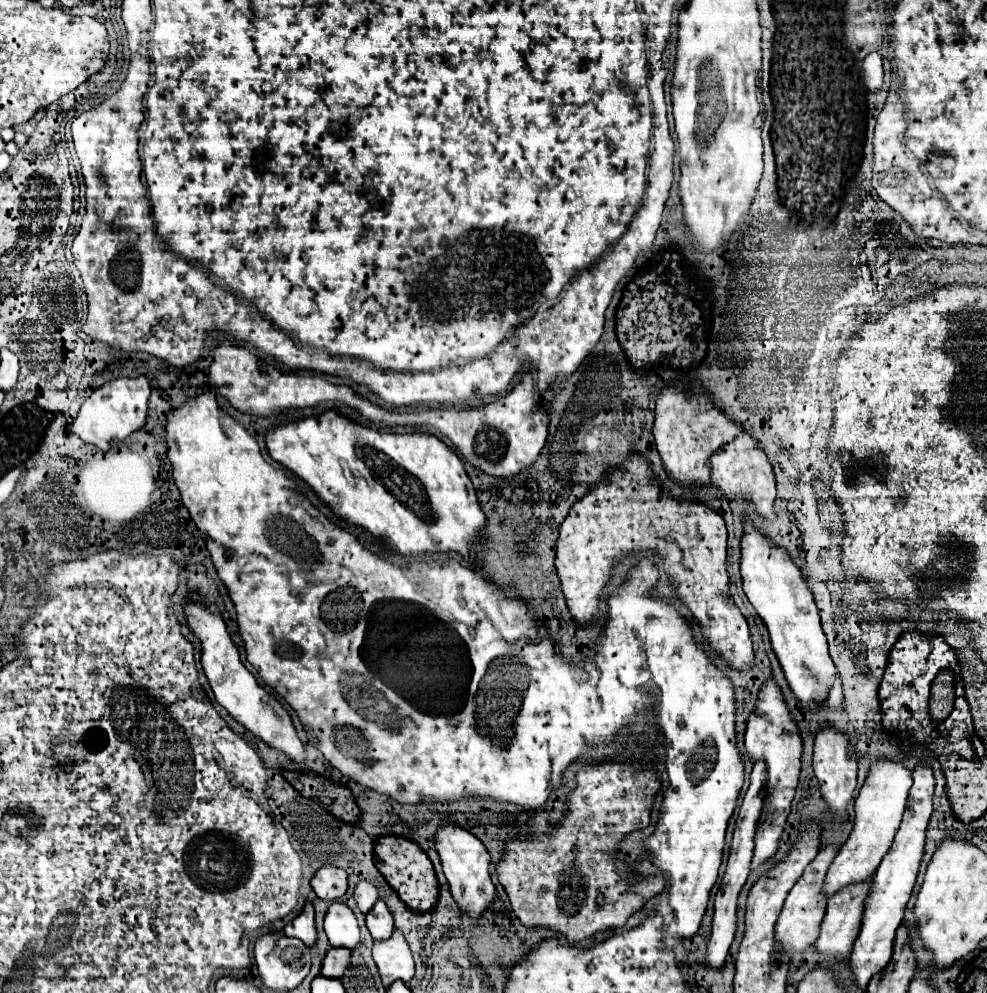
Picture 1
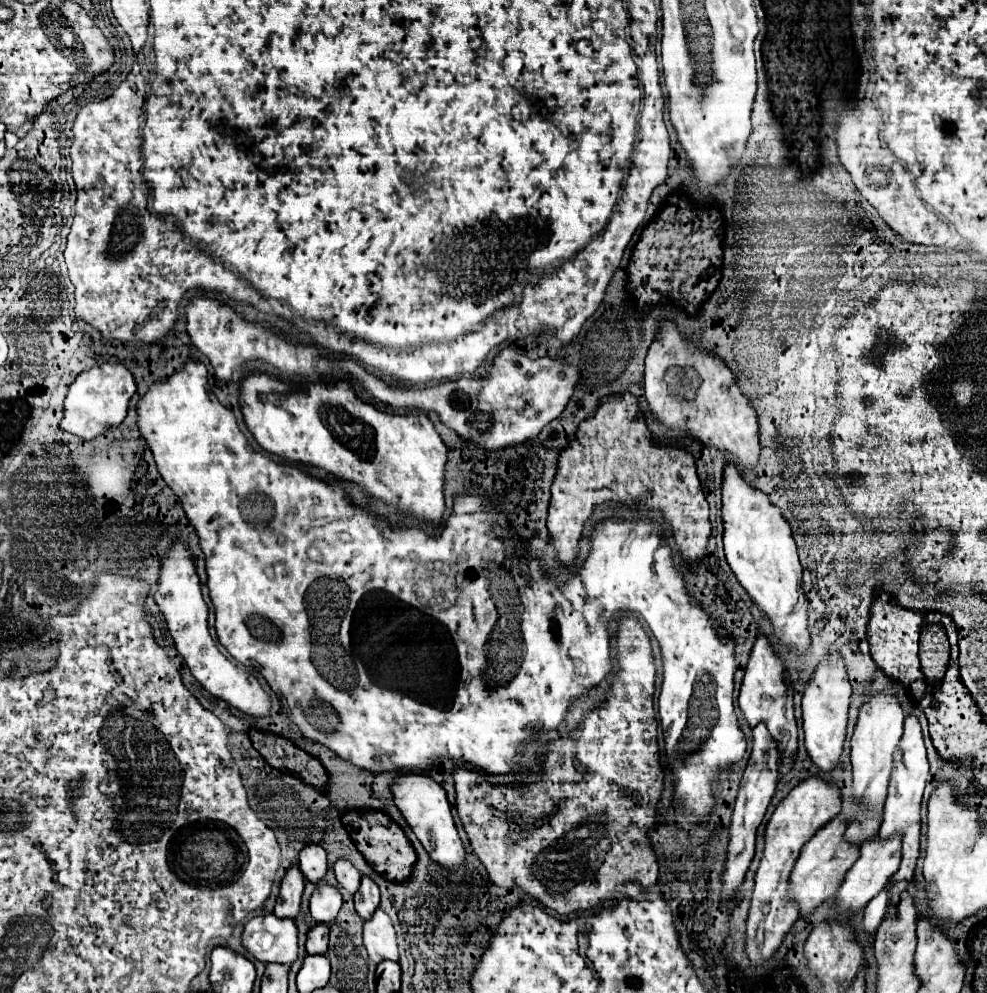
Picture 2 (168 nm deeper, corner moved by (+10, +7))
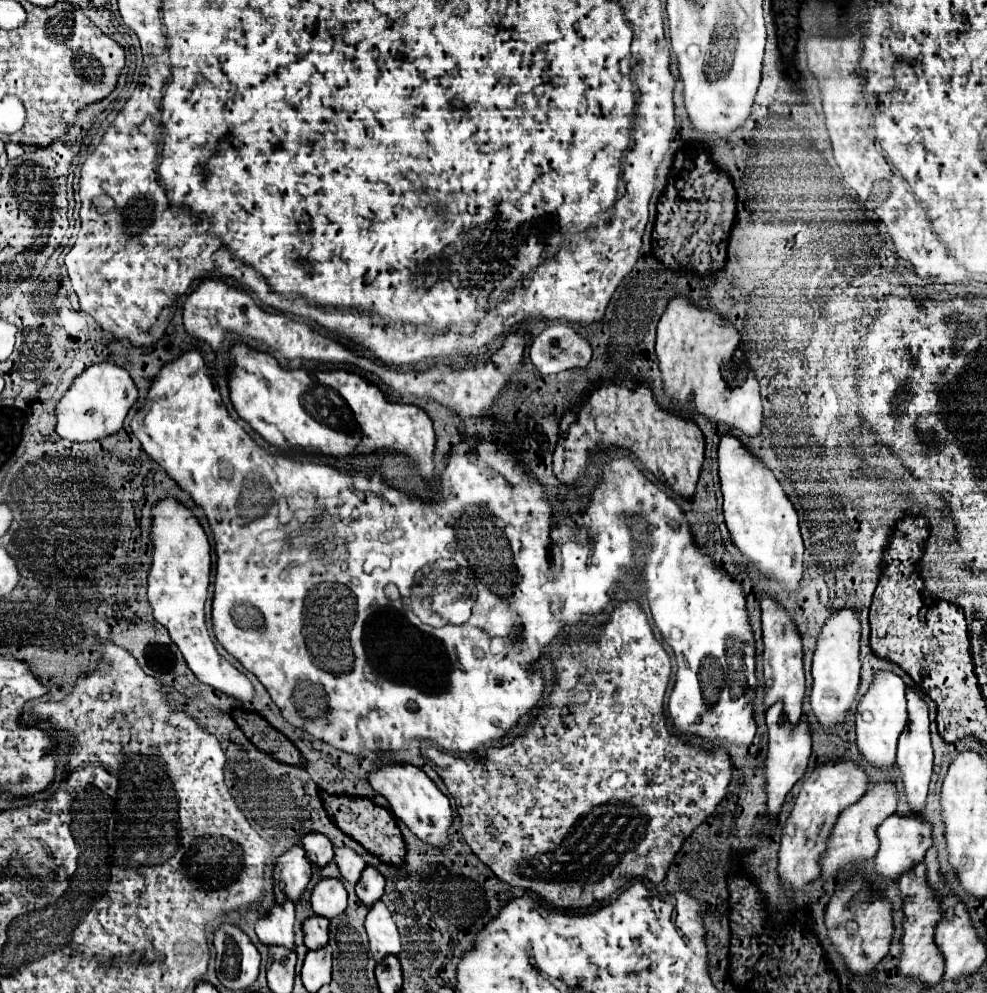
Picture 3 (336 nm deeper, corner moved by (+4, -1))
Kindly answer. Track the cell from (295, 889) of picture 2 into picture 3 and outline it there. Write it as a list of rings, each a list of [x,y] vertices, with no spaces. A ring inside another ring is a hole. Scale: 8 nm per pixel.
[[[292,847],[282,857],[278,857],[274,867],[274,879],[276,879],[276,901],[282,905],[284,901],[296,903],[306,885],[310,883],[310,863],[304,855],[302,847]]]

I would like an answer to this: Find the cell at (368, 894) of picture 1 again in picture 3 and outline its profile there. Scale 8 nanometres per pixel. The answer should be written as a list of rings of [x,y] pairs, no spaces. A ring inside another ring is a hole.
[[[334,849],[334,861],[346,881],[350,881],[352,885],[360,881],[360,873],[364,871],[366,863],[358,853],[354,853],[352,849]]]

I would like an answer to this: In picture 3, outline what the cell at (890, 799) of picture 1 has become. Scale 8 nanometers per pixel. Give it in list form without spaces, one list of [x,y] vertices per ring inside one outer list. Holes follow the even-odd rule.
[[[876,673],[868,693],[858,705],[856,713],[856,745],[860,755],[876,769],[890,773],[896,761],[896,743],[908,723],[906,685],[896,673]]]

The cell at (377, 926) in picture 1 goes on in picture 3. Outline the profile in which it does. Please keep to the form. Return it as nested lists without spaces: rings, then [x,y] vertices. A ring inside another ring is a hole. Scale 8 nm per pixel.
[[[366,867],[362,871],[362,877],[360,877],[358,885],[356,885],[358,899],[366,907],[372,907],[376,901],[380,901],[382,893],[384,893],[384,877],[374,867]]]

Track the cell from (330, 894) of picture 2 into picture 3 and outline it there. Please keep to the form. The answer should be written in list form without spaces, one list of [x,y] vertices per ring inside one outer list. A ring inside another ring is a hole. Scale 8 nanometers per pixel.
[[[322,879],[312,891],[312,909],[316,915],[332,919],[346,911],[348,895],[338,879]]]

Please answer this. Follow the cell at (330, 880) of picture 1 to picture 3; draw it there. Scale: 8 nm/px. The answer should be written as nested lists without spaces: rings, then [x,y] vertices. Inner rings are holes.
[[[320,833],[304,835],[302,845],[304,845],[310,865],[314,865],[314,867],[326,867],[334,859],[334,847],[332,847],[330,839]]]

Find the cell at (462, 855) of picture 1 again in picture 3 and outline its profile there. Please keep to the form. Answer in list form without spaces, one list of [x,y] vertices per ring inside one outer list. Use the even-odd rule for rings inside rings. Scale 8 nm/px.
[[[392,765],[378,769],[368,775],[370,785],[388,799],[394,815],[404,821],[404,825],[424,843],[436,847],[450,845],[450,827],[452,827],[452,807],[448,797],[436,787],[436,783],[414,765]]]

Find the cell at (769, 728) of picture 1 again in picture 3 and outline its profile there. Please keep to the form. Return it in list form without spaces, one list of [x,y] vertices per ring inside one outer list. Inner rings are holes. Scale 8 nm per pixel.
[[[764,595],[762,599],[762,641],[764,641],[764,709],[774,703],[784,703],[784,715],[792,727],[798,725],[802,717],[802,699],[804,699],[804,671],[802,671],[802,641],[792,623],[792,619],[784,613],[784,609]]]

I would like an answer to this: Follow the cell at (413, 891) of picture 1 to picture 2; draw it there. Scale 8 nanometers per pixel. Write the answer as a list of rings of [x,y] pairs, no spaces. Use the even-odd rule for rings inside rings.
[[[346,811],[342,813],[342,823],[346,827],[346,831],[350,833],[354,845],[358,847],[358,851],[364,855],[364,859],[374,865],[374,869],[378,873],[382,873],[382,877],[390,877],[392,881],[404,881],[410,877],[410,869],[416,863],[416,853],[414,847],[410,845],[408,837],[404,835],[404,831],[390,821],[390,817],[382,811]]]

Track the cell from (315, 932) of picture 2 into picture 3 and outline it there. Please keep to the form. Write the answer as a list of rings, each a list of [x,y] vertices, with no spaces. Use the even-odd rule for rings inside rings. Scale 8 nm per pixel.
[[[310,917],[304,921],[304,945],[308,949],[320,949],[328,943],[328,919],[326,917]]]

